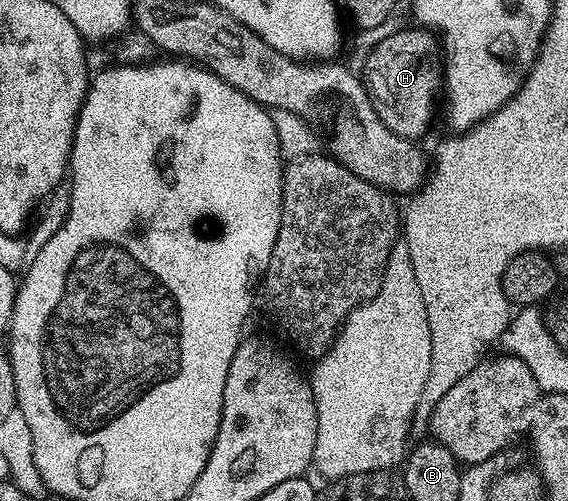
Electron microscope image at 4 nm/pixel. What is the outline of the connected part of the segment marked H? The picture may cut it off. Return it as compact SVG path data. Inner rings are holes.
M420 26L402 27L391 38L383 38L363 61L363 79L371 90L373 105L381 121L395 134L405 140L416 141L431 125L427 123L427 112L423 112L423 94L435 80L431 68L443 68L438 56L439 40L433 32Z

